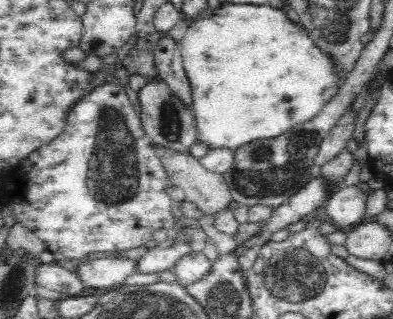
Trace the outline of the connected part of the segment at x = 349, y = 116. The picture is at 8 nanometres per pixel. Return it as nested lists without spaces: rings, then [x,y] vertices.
[[[351,107],[339,118],[337,124],[331,129],[331,132],[321,141],[319,151],[317,152],[314,164],[316,171],[329,160],[337,158],[339,153],[346,151],[347,143],[352,140],[351,133],[355,126],[355,113],[351,113]]]

